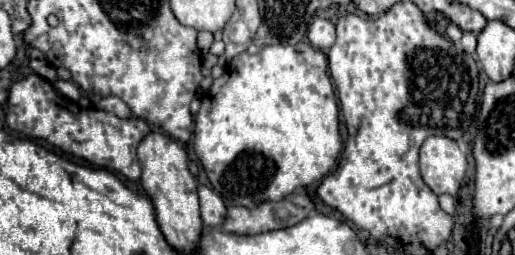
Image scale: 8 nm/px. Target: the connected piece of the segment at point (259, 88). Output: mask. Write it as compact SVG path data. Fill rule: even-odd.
M302 40L294 46L268 46L258 54L242 52L224 68L224 74L214 80L210 90L202 96L196 114L194 152L212 188L228 204L254 208L268 200L282 200L294 190L322 180L342 150L338 128L338 104L328 78L326 56Z

